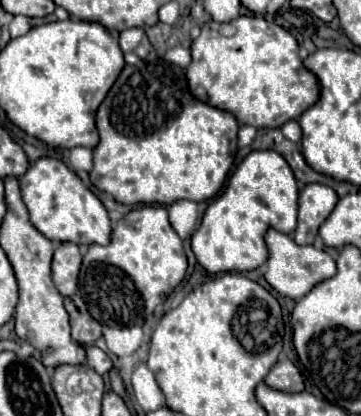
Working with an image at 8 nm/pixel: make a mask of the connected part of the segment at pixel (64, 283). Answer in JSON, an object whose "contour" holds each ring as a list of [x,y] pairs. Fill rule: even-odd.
{"contour":[[[71,242],[57,244],[53,254],[53,282],[61,296],[71,296],[77,292],[79,266],[81,266],[79,246]]]}

